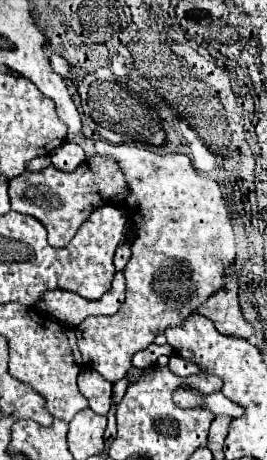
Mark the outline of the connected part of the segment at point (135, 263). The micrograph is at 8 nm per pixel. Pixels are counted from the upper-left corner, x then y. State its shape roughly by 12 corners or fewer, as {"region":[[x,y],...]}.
{"region":[[97,140],[127,176],[127,300],[75,332],[115,384],[235,258],[187,156]]}

